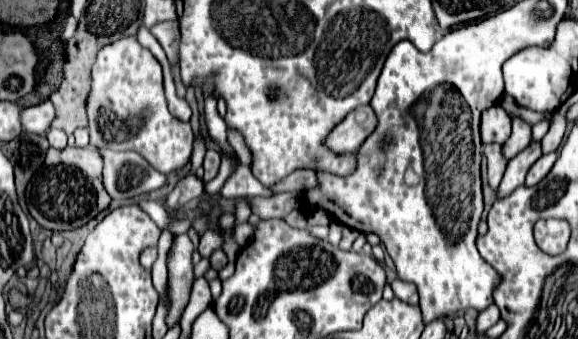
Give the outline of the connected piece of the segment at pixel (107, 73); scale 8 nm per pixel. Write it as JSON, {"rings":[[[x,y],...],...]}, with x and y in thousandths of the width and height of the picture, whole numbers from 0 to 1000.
{"rings":[[[215,109],[197,121],[170,150],[166,186],[156,209],[156,274],[149,292],[149,333],[152,333],[152,381],[156,381],[156,428],[159,434],[183,434],[201,445],[235,445],[242,451],[270,504],[294,510],[315,499],[329,475],[332,451],[332,375],[329,363],[315,363],[291,327],[291,304],[280,263],[280,198],[273,192],[270,168],[239,133],[232,109]]]}

